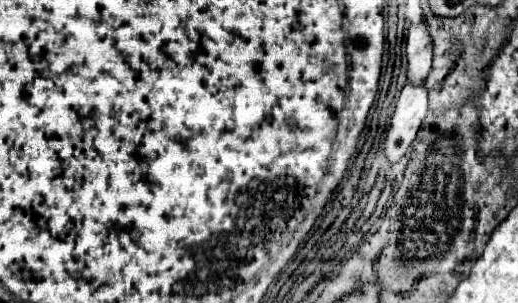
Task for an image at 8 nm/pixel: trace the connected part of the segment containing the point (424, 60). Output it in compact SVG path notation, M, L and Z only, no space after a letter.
M423 20L409 28L407 58L409 58L407 80L419 84L421 80L427 78L427 72L429 72L431 60L433 60L433 38Z

